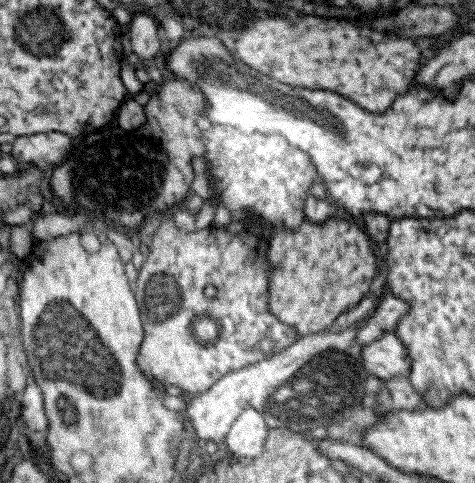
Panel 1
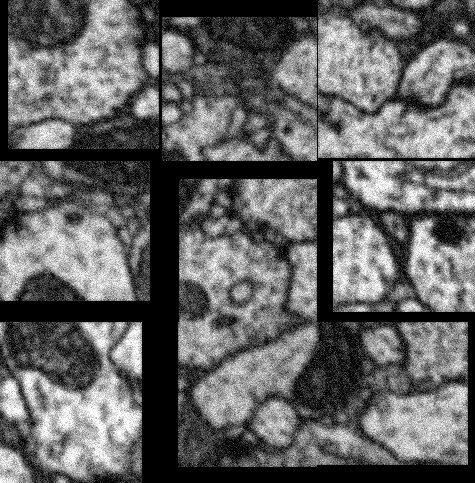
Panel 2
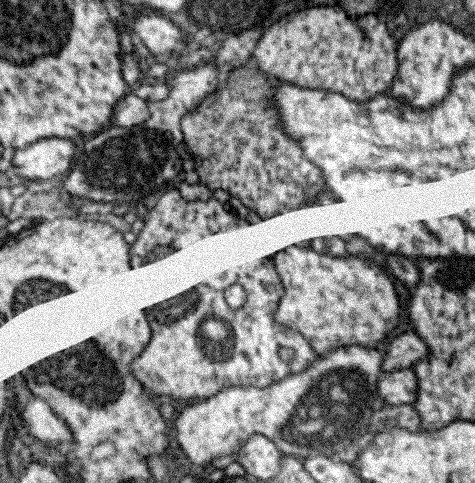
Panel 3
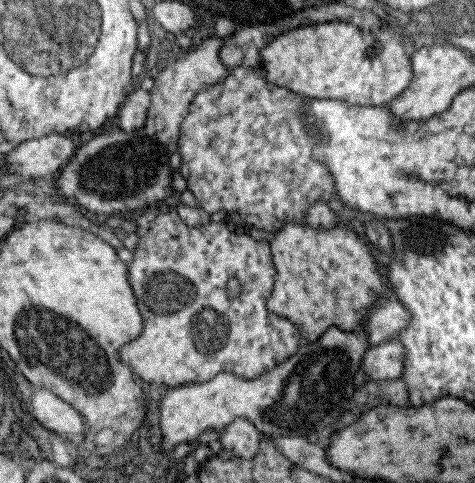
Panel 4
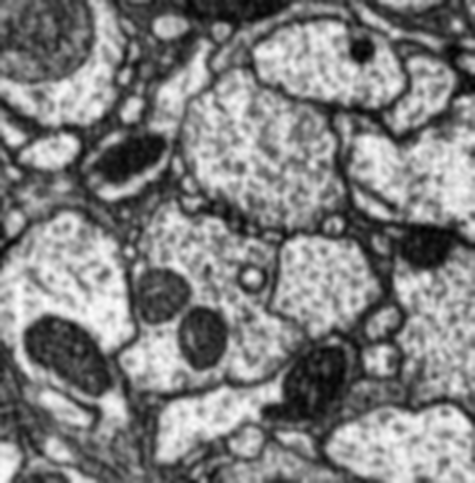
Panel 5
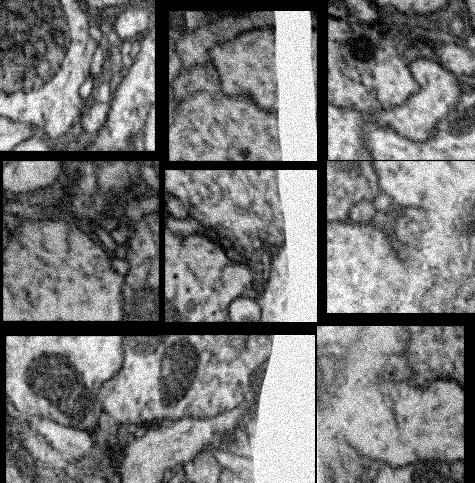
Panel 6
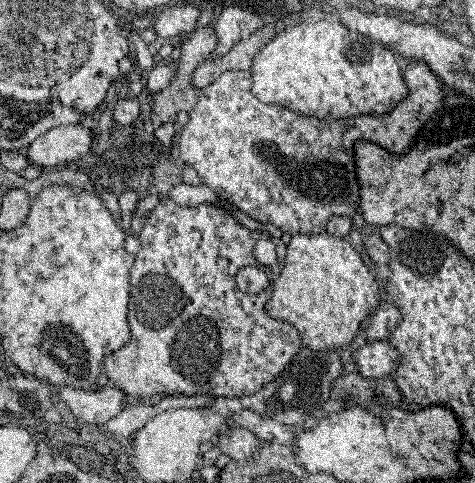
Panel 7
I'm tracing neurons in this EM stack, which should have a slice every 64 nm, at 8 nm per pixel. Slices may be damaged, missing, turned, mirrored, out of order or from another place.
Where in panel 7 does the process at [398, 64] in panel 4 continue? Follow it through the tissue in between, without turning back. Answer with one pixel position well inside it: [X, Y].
[315, 69]

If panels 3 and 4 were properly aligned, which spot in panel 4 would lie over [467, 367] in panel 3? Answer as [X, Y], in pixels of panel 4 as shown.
[455, 335]

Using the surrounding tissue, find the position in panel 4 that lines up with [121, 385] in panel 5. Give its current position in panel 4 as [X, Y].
[122, 381]

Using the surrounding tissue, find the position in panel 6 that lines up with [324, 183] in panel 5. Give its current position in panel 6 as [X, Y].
[347, 171]

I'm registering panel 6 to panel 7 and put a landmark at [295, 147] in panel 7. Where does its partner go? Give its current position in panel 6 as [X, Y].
[276, 156]

